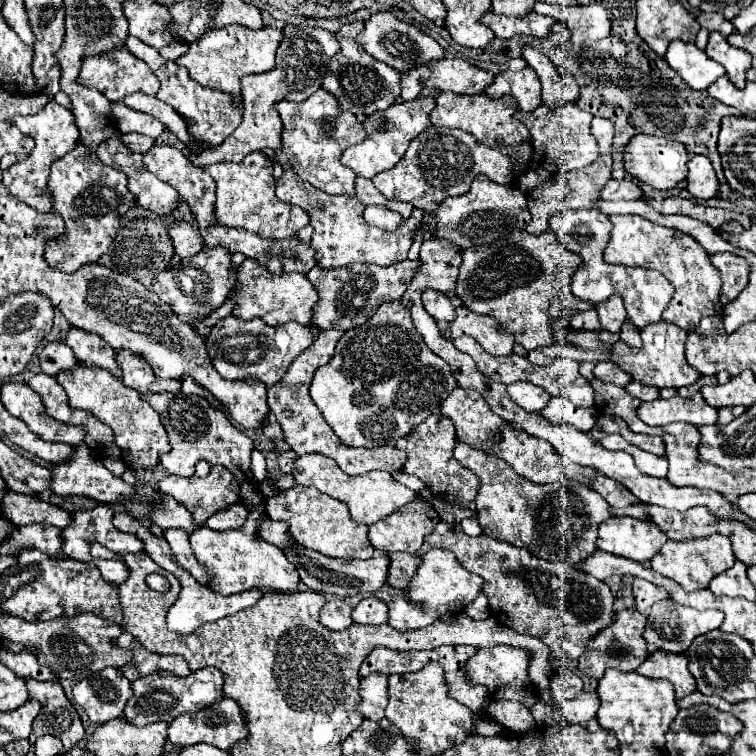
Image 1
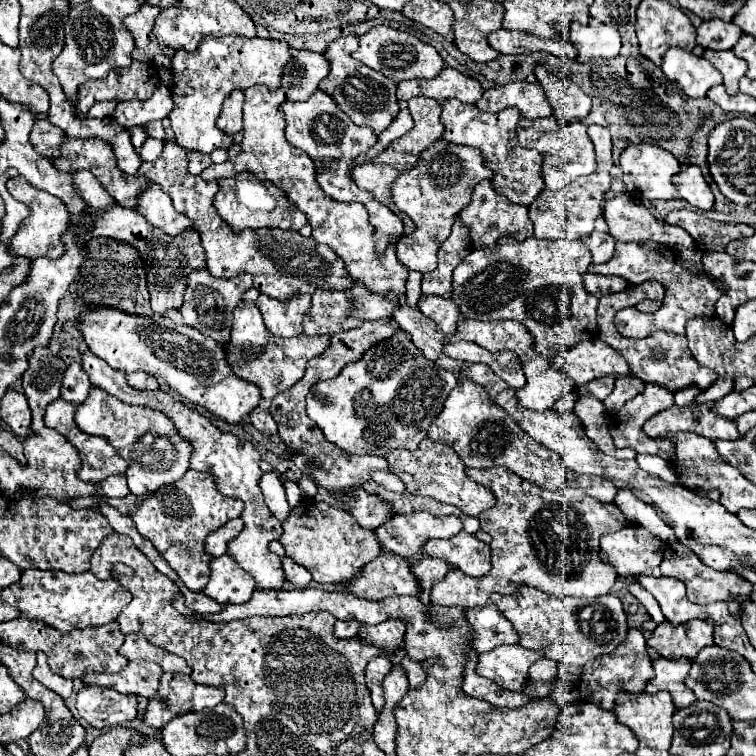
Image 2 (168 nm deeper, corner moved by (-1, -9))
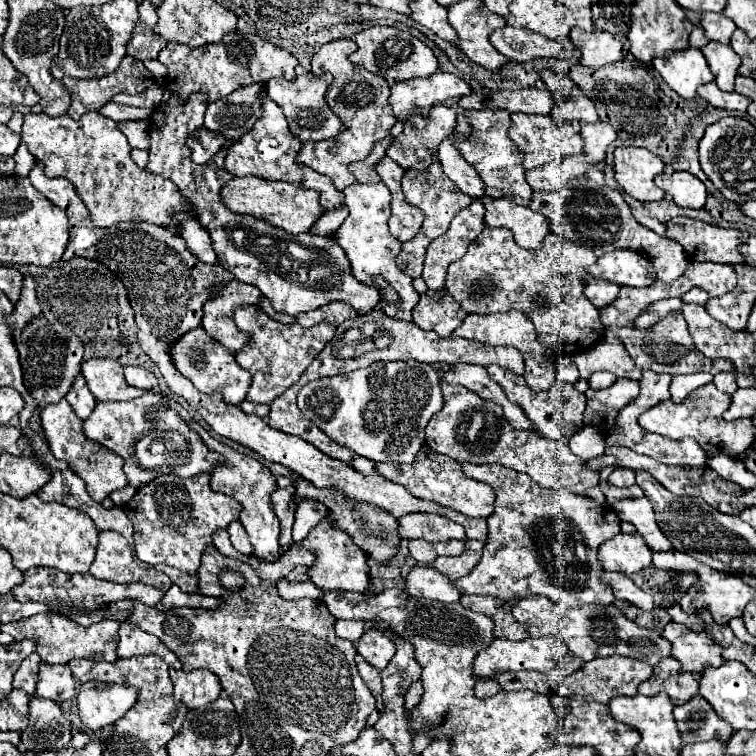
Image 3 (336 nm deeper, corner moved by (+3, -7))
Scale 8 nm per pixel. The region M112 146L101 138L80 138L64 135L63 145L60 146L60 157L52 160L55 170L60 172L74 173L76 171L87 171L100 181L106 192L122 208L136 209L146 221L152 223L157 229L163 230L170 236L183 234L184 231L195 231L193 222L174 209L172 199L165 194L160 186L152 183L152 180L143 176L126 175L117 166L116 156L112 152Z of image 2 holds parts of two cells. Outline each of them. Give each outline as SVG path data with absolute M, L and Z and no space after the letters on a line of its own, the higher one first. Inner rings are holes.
M64 135L63 145L60 146L60 157L52 160L52 162L55 170L60 170L60 172L87 171L87 173L93 174L100 181L100 184L105 188L109 196L113 198L117 206L135 209L137 204L139 204L139 196L142 195L142 192L152 187L152 180L140 175L126 175L123 170L118 168L116 156L112 151L112 146L101 138L80 138Z
M155 183L142 192L135 209L146 221L170 236L183 234L184 231L195 231L193 222L174 209L172 199Z

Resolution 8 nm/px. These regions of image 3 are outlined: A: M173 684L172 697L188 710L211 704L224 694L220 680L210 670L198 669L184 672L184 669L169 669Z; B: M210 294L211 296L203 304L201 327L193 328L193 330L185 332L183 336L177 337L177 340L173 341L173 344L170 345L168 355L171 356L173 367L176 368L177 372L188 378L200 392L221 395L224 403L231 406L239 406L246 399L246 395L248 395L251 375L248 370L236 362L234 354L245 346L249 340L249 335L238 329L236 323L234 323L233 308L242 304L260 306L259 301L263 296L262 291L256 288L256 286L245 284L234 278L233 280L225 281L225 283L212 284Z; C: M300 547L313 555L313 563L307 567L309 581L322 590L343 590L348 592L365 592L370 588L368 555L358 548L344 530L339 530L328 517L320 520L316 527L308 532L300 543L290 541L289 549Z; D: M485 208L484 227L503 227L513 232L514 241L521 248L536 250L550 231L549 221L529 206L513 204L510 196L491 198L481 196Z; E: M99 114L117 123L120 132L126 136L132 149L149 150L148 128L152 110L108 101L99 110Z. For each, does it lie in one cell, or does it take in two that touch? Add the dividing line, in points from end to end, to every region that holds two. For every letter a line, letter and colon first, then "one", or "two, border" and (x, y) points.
A: one
B: two, border (201, 326), (209, 335), (233, 354)
C: one
D: one
E: two, border (148, 119), (123, 120), (117, 123)

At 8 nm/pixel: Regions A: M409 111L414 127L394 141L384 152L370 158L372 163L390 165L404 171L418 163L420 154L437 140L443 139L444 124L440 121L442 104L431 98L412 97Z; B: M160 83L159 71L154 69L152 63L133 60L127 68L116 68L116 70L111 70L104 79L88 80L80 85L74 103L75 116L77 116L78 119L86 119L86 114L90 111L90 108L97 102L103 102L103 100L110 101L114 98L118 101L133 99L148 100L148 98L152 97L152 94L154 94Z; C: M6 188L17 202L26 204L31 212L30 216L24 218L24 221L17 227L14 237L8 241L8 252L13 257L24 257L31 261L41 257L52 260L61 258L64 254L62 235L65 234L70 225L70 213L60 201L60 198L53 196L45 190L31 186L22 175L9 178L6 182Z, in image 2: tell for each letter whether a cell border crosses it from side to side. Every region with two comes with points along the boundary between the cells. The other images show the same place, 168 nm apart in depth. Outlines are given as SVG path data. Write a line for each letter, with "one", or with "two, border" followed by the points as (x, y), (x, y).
A: one
B: one
C: one

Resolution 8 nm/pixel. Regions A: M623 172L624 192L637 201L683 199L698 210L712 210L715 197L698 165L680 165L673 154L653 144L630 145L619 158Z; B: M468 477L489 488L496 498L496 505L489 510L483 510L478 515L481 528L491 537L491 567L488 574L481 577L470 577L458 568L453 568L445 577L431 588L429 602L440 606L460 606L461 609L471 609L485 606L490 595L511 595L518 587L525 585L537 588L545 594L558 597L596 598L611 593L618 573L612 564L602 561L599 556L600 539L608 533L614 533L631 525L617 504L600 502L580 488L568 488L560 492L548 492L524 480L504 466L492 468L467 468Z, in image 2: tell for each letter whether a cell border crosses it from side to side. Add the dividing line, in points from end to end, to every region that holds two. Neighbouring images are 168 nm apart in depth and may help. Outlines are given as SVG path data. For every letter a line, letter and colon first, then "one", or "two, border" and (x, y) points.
A: two, border (681, 165), (678, 172), (671, 179), (678, 197)
B: one

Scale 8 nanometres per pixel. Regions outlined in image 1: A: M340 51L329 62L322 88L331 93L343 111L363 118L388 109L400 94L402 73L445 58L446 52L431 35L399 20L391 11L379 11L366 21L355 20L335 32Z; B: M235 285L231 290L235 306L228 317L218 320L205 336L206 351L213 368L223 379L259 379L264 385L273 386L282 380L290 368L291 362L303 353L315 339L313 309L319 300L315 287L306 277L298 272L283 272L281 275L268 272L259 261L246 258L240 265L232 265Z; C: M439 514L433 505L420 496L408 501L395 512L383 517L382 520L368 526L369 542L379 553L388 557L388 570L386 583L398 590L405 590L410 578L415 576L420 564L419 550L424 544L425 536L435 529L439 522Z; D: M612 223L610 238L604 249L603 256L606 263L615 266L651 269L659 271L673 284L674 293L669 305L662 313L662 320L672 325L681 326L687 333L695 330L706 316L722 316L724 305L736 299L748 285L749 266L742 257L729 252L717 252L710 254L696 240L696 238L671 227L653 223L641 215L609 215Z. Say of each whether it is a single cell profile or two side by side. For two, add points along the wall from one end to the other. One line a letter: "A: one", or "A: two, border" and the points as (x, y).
A: two, border (364, 22), (362, 29), (355, 39), (377, 60), (381, 60), (395, 68), (401, 74)
B: two, border (230, 315), (232, 314), (243, 320), (258, 317), (272, 326), (294, 321), (314, 329)
C: two, border (383, 553), (385, 551), (406, 551), (417, 555)
D: two, border (710, 254), (710, 262), (719, 274), (721, 282), (719, 299), (723, 306)

